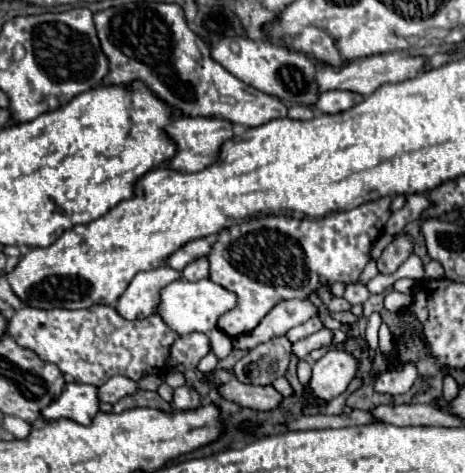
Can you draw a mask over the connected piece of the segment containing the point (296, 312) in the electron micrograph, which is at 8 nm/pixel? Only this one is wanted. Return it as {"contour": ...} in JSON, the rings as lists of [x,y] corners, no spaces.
{"contour":[[[284,300],[282,304],[276,304],[252,332],[238,334],[234,338],[234,346],[236,350],[252,350],[276,336],[284,336],[290,328],[314,316],[316,308],[308,300]]]}

